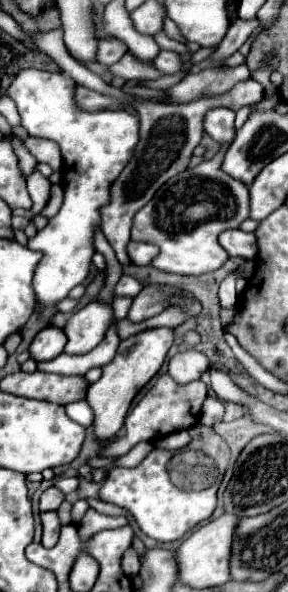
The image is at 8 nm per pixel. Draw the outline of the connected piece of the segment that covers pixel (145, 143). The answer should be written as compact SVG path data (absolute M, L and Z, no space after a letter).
M255 79L241 81L229 91L229 95L223 95L221 99L201 99L197 103L185 103L185 105L165 105L165 103L151 103L141 101L133 103L133 107L139 111L139 141L133 151L131 161L125 165L121 175L111 185L111 201L101 207L101 229L111 243L111 247L117 253L117 259L121 265L129 267L129 255L127 255L127 243L131 239L131 219L137 209L141 209L149 199L155 195L155 191L169 181L173 175L185 171L189 165L189 157L193 155L193 149L199 145L203 135L203 115L209 107L229 107L233 111L257 103L263 97L263 85Z

